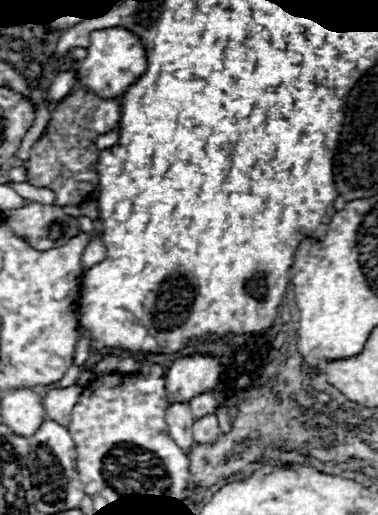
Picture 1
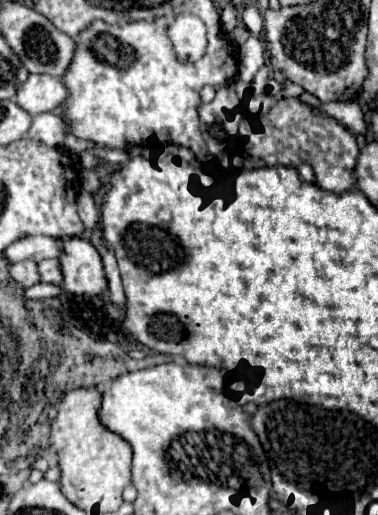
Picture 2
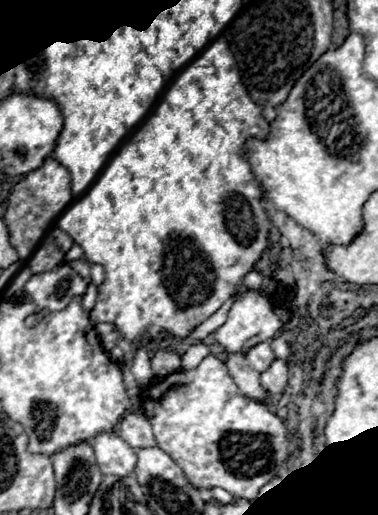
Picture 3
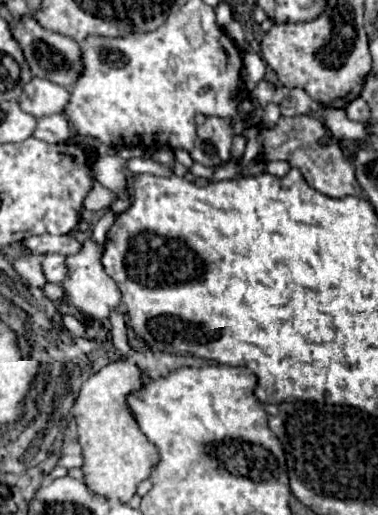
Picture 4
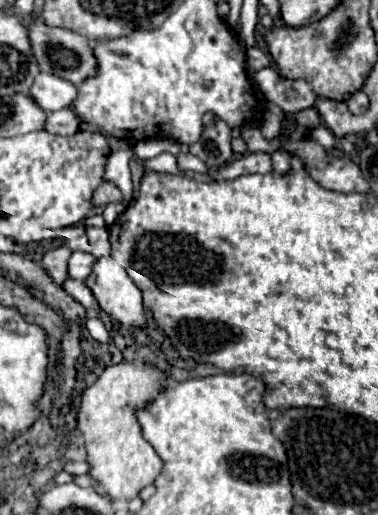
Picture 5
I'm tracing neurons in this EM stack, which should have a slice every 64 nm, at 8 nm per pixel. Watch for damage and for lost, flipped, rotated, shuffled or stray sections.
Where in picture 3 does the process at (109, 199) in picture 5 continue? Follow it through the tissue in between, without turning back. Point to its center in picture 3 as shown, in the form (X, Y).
(165, 362)

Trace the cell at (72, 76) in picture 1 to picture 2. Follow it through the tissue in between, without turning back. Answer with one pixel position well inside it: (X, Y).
(350, 114)

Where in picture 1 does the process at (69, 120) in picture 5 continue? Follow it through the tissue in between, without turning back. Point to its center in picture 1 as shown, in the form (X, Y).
(58, 405)

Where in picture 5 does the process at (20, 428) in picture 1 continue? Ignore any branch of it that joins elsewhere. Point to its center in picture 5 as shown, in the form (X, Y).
(51, 93)

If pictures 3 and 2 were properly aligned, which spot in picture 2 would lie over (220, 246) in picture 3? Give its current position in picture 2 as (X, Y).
(164, 297)

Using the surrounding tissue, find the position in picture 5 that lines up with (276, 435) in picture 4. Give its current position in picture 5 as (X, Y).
(274, 440)

